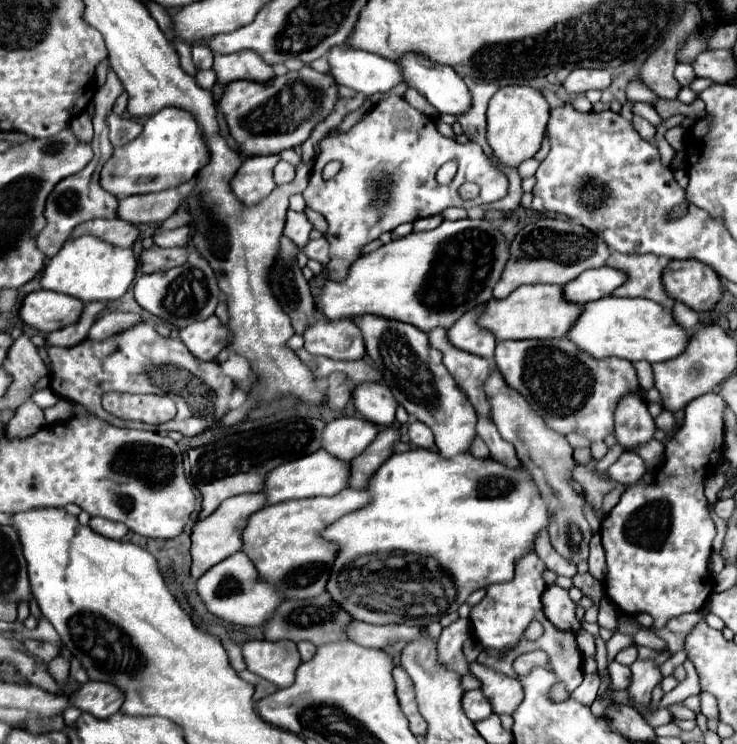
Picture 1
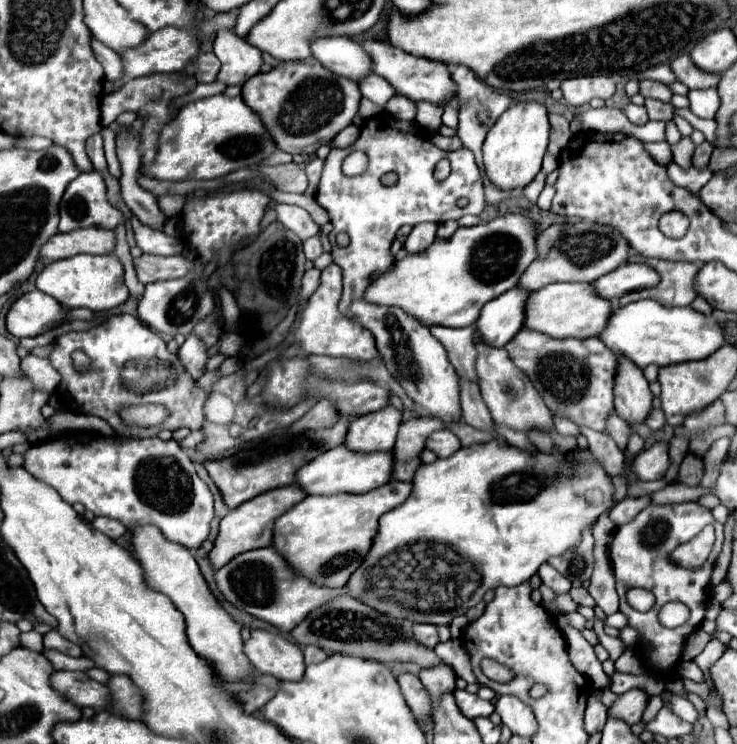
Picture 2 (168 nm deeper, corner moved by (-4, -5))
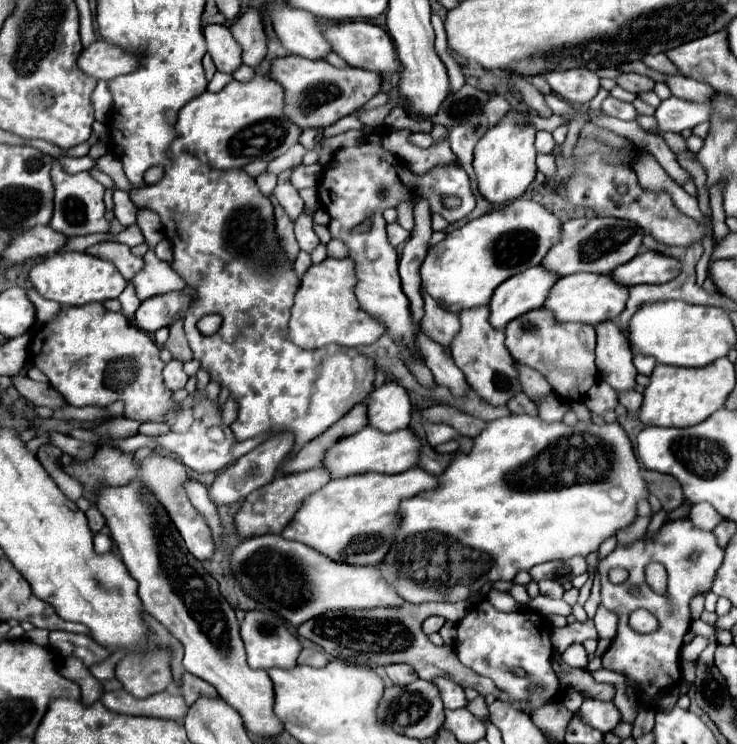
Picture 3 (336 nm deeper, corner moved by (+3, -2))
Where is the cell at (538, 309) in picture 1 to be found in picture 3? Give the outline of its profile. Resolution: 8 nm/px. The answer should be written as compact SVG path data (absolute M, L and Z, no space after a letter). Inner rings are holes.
M574 273L560 277L558 283L550 289L550 295L546 297L546 307L554 319L560 323L586 323L586 325L598 325L604 321L616 319L628 299L628 287L618 285L610 279L610 275L596 275L596 273Z

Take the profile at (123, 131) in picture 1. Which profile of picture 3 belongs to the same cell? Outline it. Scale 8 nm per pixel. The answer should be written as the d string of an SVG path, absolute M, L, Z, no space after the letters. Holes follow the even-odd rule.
M138 207L136 211L136 225L140 227L146 243L154 249L156 243L160 243L164 239L164 229L162 229L162 223L158 219L158 215L150 209L144 209L144 207Z

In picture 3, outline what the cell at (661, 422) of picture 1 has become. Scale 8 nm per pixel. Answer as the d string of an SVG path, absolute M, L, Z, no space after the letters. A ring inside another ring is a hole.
M636 389L626 391L626 393L618 393L618 399L626 407L628 413L638 413L640 407L642 407L642 393L638 393Z

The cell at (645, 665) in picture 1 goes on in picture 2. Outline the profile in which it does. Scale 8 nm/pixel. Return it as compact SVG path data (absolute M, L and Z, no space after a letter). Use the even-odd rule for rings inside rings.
M641 688L629 690L627 694L617 696L617 700L609 708L609 716L617 718L617 720L623 720L625 724L633 726L633 724L641 722L641 714L647 706L647 700L649 700L649 696Z

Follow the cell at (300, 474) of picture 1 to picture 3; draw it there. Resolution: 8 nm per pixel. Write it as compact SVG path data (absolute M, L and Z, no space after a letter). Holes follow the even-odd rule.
M364 427L362 431L340 439L326 451L326 459L322 459L322 467L330 471L332 479L342 479L350 475L360 475L360 473L380 473L380 475L394 475L408 471L416 465L418 461L418 437L408 431L400 429L394 433L382 433L372 427Z

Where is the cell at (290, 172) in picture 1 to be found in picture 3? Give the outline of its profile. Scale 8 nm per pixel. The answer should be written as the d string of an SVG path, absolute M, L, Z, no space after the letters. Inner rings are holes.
M298 165L290 175L290 183L296 189L316 187L318 179L320 179L320 173L322 173L322 165Z

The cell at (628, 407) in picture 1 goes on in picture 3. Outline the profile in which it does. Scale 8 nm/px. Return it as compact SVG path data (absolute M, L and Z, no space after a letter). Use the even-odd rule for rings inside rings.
M600 323L596 327L596 367L602 381L606 381L614 391L636 389L636 367L632 363L632 351L626 335L612 323Z

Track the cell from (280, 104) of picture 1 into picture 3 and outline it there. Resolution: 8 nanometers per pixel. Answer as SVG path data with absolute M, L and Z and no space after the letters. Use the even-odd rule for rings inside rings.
M298 55L274 59L268 77L280 83L282 89L286 91L284 115L300 131L310 127L324 129L334 125L338 119L354 113L380 91L380 81L382 81L382 77L372 71L354 69L354 67L338 69L328 61L310 61Z

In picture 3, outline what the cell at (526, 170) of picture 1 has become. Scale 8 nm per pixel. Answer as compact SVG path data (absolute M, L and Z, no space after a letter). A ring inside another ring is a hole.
M538 131L536 133L536 151L537 153L552 153L556 147L552 135L548 131Z

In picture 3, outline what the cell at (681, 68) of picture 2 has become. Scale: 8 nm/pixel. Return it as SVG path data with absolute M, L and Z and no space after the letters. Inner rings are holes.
M658 53L658 55L650 55L650 59L648 59L648 55L644 55L644 59L642 59L648 67L652 67L652 69L656 69L656 71L660 71L660 73L676 73L676 75L682 75L682 73L678 73L678 69L674 67L674 63L670 63L670 59L664 55L664 53Z

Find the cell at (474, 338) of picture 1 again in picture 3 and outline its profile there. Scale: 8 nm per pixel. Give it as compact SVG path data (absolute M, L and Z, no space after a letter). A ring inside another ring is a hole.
M538 265L522 271L522 275L506 279L506 283L494 291L494 299L490 299L490 325L494 329L504 329L506 323L518 315L542 307L556 279L556 273L550 273Z

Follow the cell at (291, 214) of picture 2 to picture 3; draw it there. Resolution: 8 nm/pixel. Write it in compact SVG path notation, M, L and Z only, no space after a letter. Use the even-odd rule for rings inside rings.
M286 181L282 185L276 185L274 189L274 197L278 199L278 203L282 205L282 209L286 211L286 215L290 215L290 219L298 219L304 211L304 201L300 199L298 191Z

